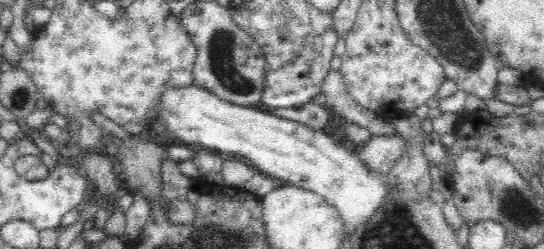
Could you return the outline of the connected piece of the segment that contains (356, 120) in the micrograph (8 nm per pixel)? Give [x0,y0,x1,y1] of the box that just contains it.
[321,73,398,135]

